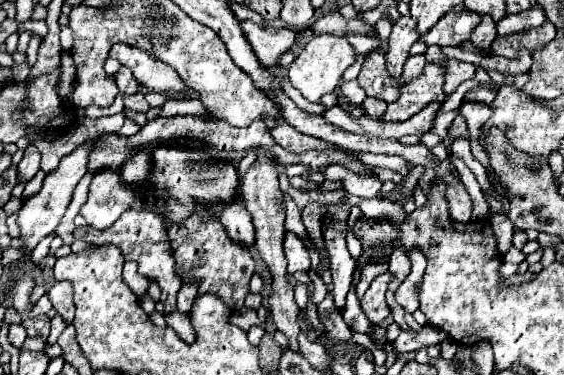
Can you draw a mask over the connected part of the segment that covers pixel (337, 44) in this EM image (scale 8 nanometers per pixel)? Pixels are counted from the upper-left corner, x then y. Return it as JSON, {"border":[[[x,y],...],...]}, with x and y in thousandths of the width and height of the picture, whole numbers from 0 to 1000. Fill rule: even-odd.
{"border":[[[569,91],[555,101],[541,133],[527,149],[527,160],[512,176],[512,213],[520,235],[527,235],[541,267],[548,272],[566,272],[573,251],[587,251],[608,203],[608,192],[629,165],[629,133],[622,117],[612,107],[612,96],[590,96],[590,91]]]}

